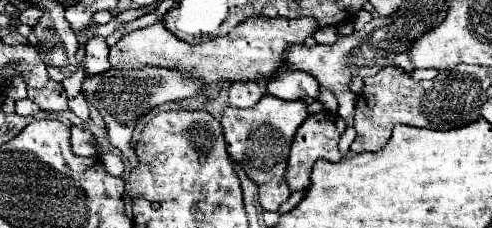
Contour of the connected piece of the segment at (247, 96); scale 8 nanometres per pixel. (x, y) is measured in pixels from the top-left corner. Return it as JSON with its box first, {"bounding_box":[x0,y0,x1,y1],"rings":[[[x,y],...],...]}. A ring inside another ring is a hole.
{"bounding_box":[226,82,262,108],"rings":[[[236,82],[228,90],[226,102],[236,108],[250,108],[262,98],[262,88],[258,82]]]}

